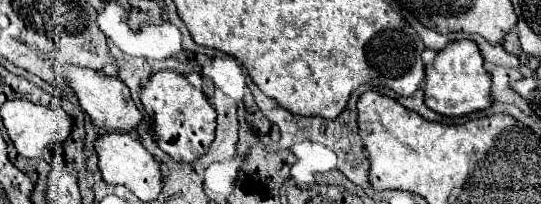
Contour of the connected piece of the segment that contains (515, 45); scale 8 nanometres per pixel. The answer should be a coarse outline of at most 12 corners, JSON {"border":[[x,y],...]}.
{"border":[[517,29],[505,35],[505,51],[523,57],[525,53],[517,41]]}

